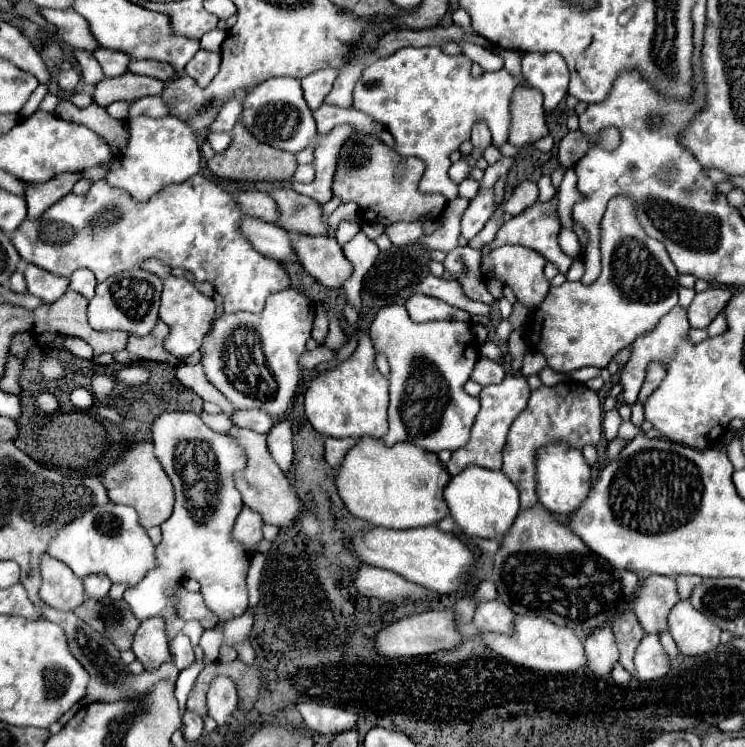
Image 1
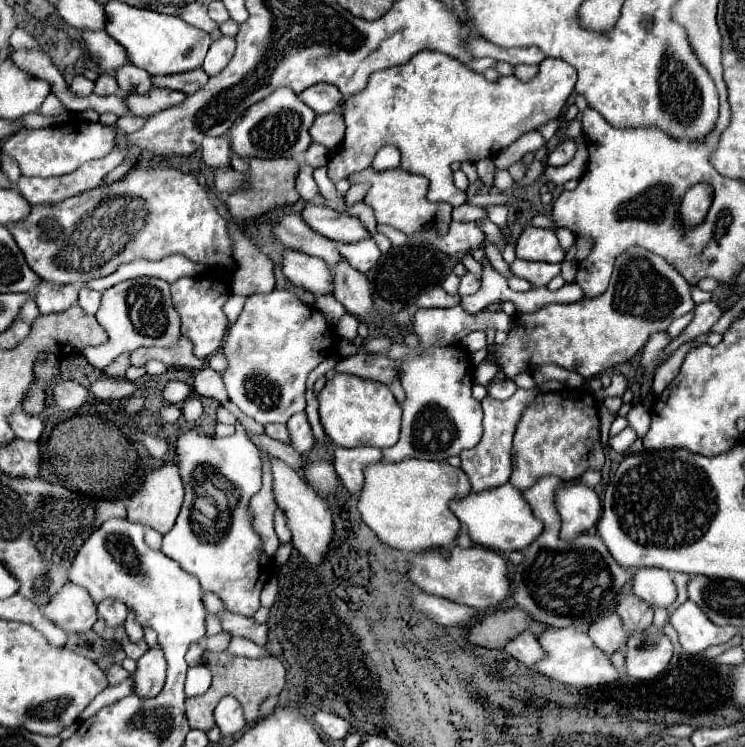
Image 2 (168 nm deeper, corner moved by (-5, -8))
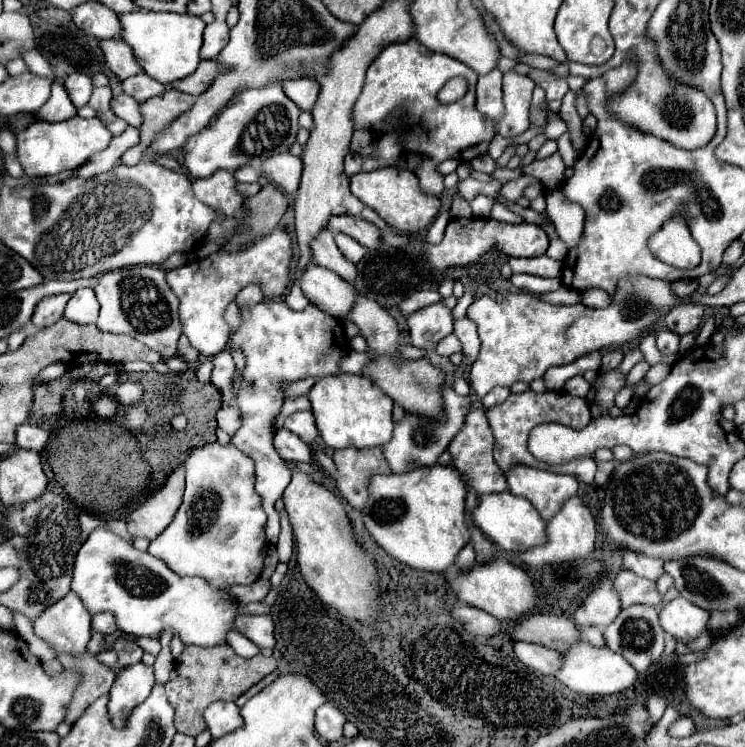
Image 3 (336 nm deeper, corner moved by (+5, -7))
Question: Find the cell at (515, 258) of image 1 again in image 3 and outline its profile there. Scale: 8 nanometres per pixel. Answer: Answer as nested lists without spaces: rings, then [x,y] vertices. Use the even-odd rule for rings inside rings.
[[[548,255],[532,257],[532,259],[510,259],[508,261],[514,273],[530,273],[538,277],[560,277],[562,263],[550,259]]]

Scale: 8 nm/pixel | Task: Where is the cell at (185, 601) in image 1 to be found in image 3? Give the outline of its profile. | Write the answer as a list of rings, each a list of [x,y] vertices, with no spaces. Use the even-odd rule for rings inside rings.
[[[240,615],[236,619],[236,631],[246,635],[262,649],[272,649],[274,639],[274,619],[270,615]]]

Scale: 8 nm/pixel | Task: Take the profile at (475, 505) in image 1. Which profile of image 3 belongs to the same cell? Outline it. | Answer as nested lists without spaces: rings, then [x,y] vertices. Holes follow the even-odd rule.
[[[490,493],[480,497],[480,505],[472,511],[472,521],[480,527],[502,551],[528,551],[546,541],[546,521],[540,517],[536,507],[526,499],[504,493]]]

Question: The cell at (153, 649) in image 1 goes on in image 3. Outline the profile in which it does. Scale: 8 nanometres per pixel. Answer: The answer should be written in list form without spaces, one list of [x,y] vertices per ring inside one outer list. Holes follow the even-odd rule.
[[[136,663],[132,667],[126,667],[116,675],[116,681],[110,689],[110,703],[108,703],[108,715],[114,727],[126,727],[128,715],[134,707],[144,703],[154,687],[154,669]]]

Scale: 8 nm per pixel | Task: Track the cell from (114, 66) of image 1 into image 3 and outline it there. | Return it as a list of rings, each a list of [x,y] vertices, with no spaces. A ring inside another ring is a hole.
[[[140,73],[132,79],[124,79],[122,87],[124,87],[124,93],[134,97],[138,103],[144,103],[144,101],[148,101],[156,95],[162,95],[166,91],[166,85],[158,83],[156,79],[148,77],[146,73]]]

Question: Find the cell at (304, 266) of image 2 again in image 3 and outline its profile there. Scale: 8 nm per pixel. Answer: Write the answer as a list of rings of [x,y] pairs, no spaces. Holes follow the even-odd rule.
[[[314,263],[308,265],[304,273],[298,273],[298,283],[310,303],[340,321],[350,315],[358,297],[358,291],[352,283],[344,281],[334,271],[328,271]]]

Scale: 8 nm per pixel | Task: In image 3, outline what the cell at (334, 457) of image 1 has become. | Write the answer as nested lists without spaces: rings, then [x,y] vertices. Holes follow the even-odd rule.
[[[382,447],[338,449],[334,453],[334,463],[338,467],[336,487],[340,495],[358,511],[364,511],[368,503],[370,477],[392,473]]]

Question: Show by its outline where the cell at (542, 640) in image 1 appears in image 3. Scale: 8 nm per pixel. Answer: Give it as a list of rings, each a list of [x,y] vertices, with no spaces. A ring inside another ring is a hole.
[[[580,641],[576,643],[576,647],[570,647],[570,651],[564,653],[564,667],[560,669],[560,675],[556,675],[556,679],[576,693],[612,695],[632,687],[638,679],[638,671],[622,655],[608,651],[608,647],[592,647],[588,641]]]

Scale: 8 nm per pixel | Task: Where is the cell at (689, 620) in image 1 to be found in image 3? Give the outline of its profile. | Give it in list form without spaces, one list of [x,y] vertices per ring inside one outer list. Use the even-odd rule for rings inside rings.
[[[676,597],[660,609],[660,623],[664,631],[676,639],[682,639],[684,643],[696,639],[708,629],[708,617],[708,611],[696,607],[684,597]]]

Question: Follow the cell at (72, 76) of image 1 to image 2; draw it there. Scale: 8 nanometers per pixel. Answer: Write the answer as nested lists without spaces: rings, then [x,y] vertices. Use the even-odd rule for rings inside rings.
[[[76,76],[72,82],[70,82],[70,90],[78,96],[90,96],[92,90],[94,90],[94,82],[84,78],[84,76]]]

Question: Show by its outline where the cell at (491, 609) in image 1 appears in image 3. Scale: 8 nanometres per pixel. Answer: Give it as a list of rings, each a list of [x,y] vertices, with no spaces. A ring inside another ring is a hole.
[[[518,641],[518,643],[514,643],[514,653],[526,667],[530,667],[542,675],[548,675],[548,677],[554,677],[558,673],[558,669],[562,667],[562,655],[558,651],[542,647],[542,645]]]

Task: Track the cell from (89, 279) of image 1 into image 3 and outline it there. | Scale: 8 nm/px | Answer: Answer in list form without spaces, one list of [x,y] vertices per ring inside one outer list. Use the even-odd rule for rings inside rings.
[[[84,287],[72,293],[64,309],[64,319],[80,325],[90,325],[90,323],[96,323],[98,311],[100,311],[100,303],[96,301],[94,291],[90,287]]]

